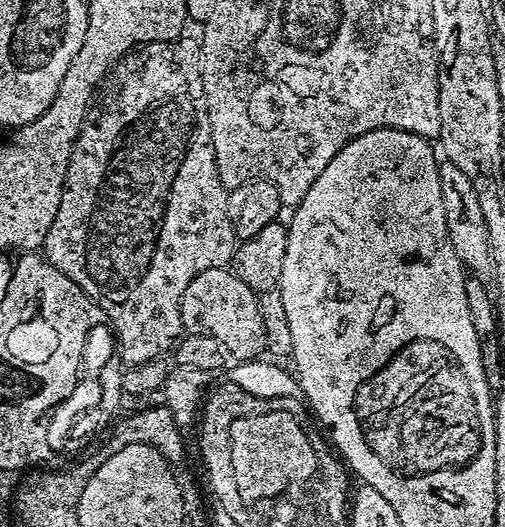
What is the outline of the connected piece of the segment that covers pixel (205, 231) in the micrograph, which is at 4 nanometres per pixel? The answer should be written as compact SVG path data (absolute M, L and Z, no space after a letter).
M183 35L172 41L147 41L145 45L131 49L110 70L101 86L100 96L91 104L89 113L82 121L82 130L78 133L76 143L72 147L72 155L68 159L68 171L64 175L60 207L56 207L56 219L52 219L52 227L48 227L48 235L41 247L46 261L52 267L56 267L56 271L64 271L64 275L68 275L68 279L72 279L72 283L76 283L83 289L102 309L103 318L108 325L110 321L115 335L118 336L118 353L122 356L123 366L149 366L163 355L169 354L184 333L182 300L184 291L188 291L188 283L192 283L192 279L196 279L196 275L204 271L224 269L233 262L234 252L237 251L240 242L234 234L232 219L228 219L229 198L230 190L224 187L216 167L212 127L208 123L201 40L197 36Z

